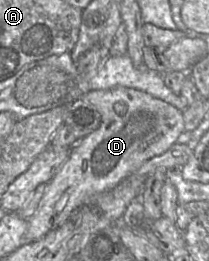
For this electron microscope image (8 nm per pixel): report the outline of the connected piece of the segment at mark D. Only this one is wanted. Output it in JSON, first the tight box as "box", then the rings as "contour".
{"box":[24,87,185,244],"contour":[[[115,87],[108,90],[93,90],[87,92],[83,97],[79,98],[86,100],[90,104],[94,105],[101,115],[101,123],[100,126],[89,135],[84,137],[82,140],[78,140],[78,142],[71,147],[70,153],[68,158],[64,161],[64,163],[60,166],[57,173],[53,176],[53,178],[46,183],[44,194],[42,199],[40,200],[38,207],[34,213],[34,215],[28,219],[28,227],[26,233],[24,235],[24,244],[32,243],[39,240],[49,231],[57,228],[58,226],[62,225],[65,221],[69,219],[74,211],[76,211],[79,207],[84,204],[84,200],[87,199],[89,196],[98,194],[101,192],[105,192],[106,190],[110,190],[118,185],[123,179],[127,178],[131,174],[133,174],[138,168],[140,168],[144,162],[164,153],[168,148],[170,148],[175,142],[178,141],[179,137],[183,138],[183,133],[185,132],[184,126],[184,119],[183,119],[183,112],[173,105],[159,99],[153,97],[152,95],[128,87]]]}

